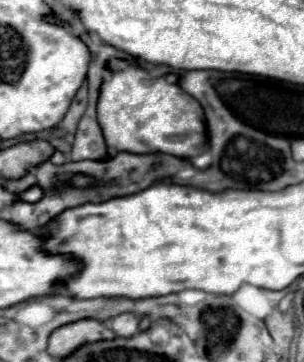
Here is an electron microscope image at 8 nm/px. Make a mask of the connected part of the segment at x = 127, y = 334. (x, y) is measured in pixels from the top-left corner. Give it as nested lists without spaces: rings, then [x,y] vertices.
[[[119,314],[111,320],[111,330],[121,338],[131,338],[139,330],[139,320],[133,314]]]

